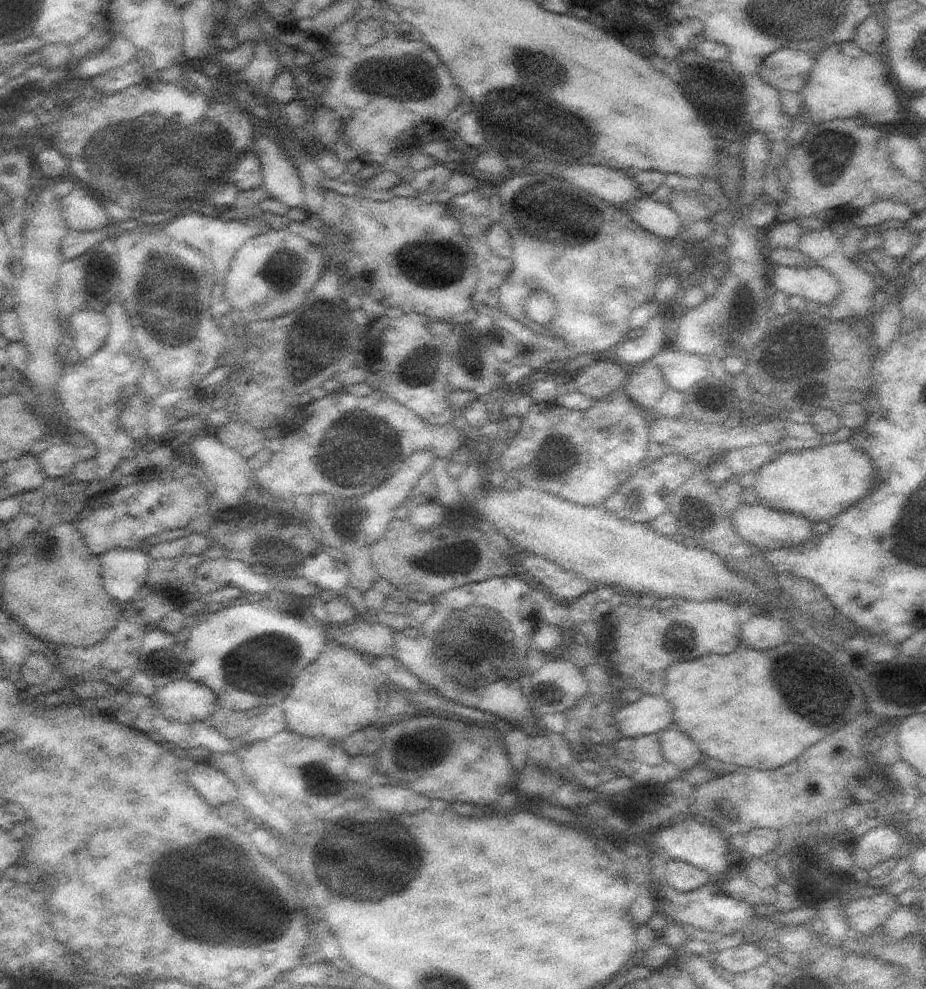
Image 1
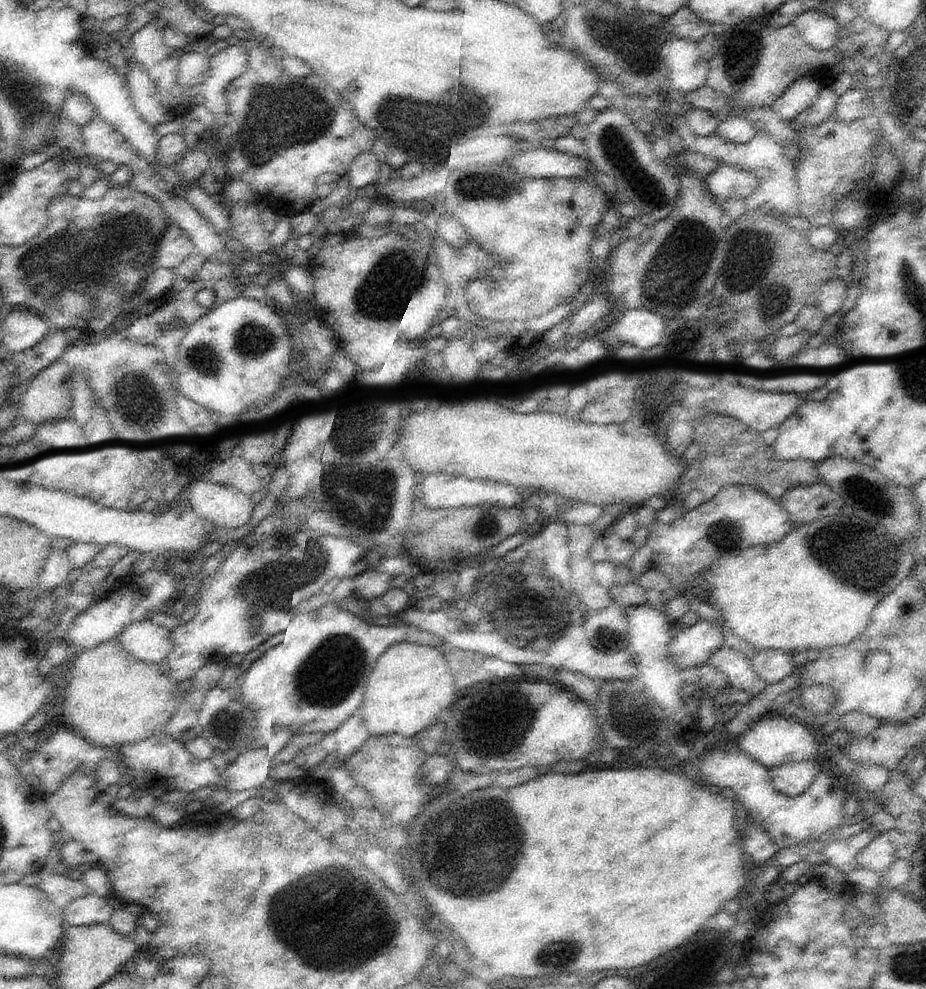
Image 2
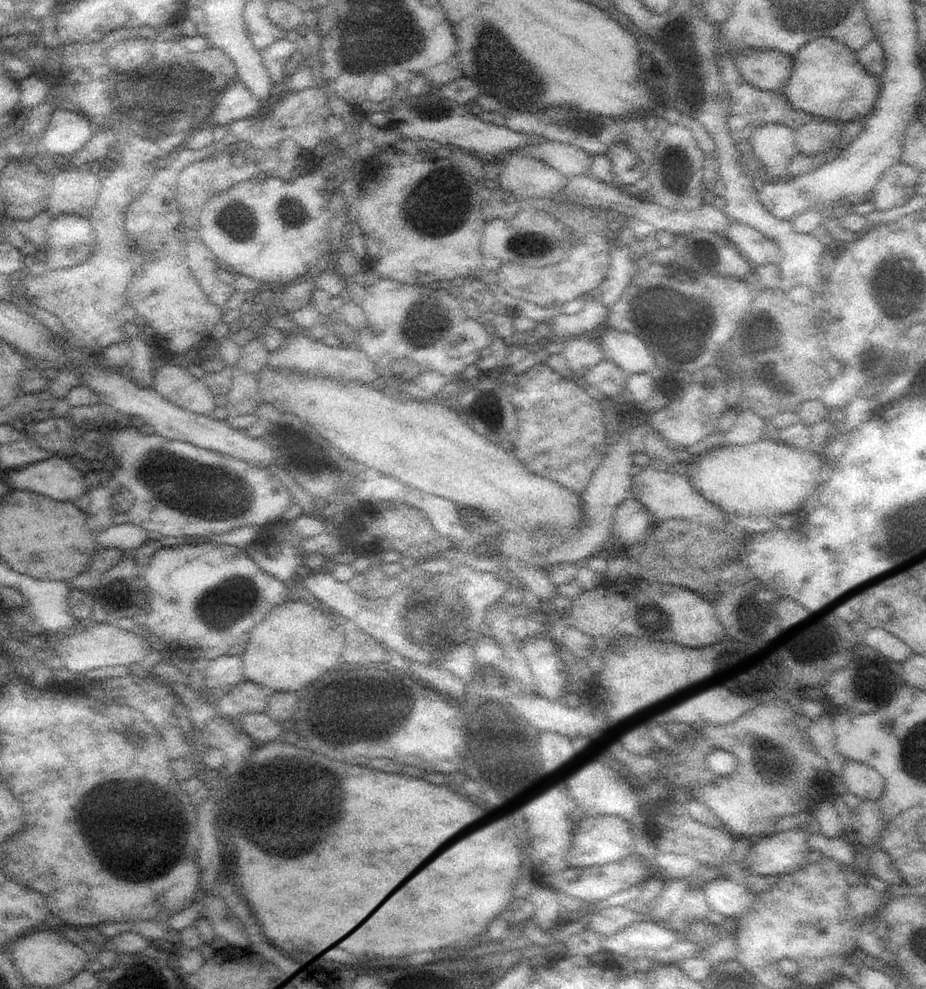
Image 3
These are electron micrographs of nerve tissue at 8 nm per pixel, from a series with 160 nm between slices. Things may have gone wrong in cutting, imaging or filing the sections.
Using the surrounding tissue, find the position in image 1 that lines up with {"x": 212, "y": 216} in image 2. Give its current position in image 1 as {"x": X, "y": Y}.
{"x": 288, "y": 147}

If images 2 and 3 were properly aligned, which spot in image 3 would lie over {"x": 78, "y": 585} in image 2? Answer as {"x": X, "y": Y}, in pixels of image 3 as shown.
{"x": 28, "y": 414}

